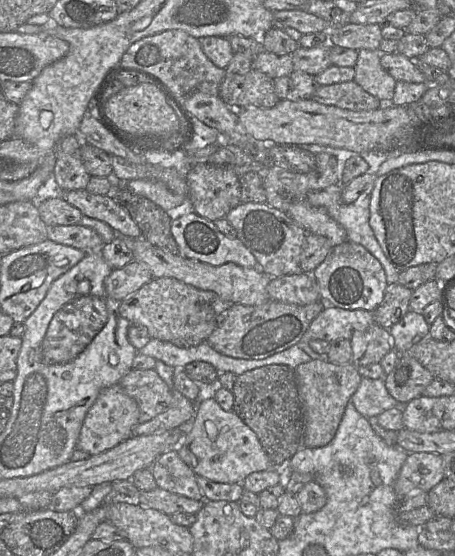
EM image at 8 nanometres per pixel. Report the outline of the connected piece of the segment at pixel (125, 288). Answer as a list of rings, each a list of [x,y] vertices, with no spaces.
[[[133,260],[120,269],[112,270],[105,279],[105,290],[109,297],[122,301],[153,278],[152,272],[146,264]]]

